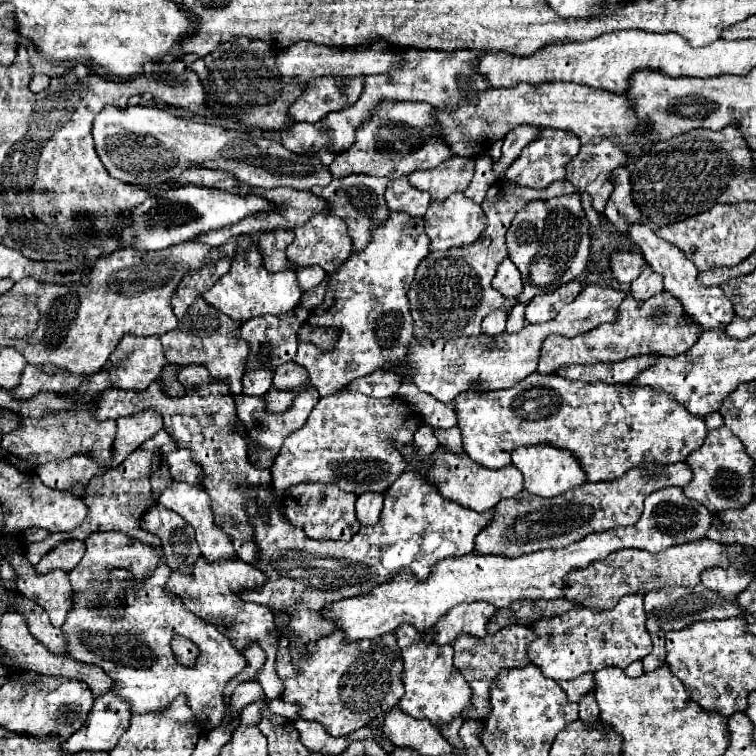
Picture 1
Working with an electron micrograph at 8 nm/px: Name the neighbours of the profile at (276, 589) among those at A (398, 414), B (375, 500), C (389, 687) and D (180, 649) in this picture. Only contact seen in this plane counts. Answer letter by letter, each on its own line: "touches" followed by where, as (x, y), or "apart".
A: touches (393, 482)
B: touches (379, 514)
C: touches (304, 647)
D: apart

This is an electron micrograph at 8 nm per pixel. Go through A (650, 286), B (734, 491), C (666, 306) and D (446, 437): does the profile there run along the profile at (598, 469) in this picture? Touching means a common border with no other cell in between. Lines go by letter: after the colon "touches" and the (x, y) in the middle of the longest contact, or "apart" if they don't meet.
A: apart
B: touches (697, 448)
C: touches (543, 372)
D: touches (461, 437)

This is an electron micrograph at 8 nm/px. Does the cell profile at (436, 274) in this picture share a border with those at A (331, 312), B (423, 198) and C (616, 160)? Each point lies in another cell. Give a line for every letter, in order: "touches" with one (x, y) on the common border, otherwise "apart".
A: touches (408, 299)
B: apart
C: touches (586, 192)

